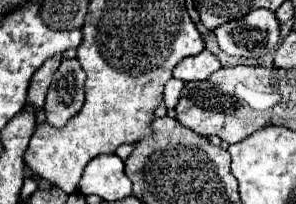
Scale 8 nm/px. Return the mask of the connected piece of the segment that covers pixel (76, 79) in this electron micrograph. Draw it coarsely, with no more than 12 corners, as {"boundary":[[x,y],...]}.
{"boundary":[[62,60],[46,96],[46,122],[64,126],[84,104],[86,72]]}

